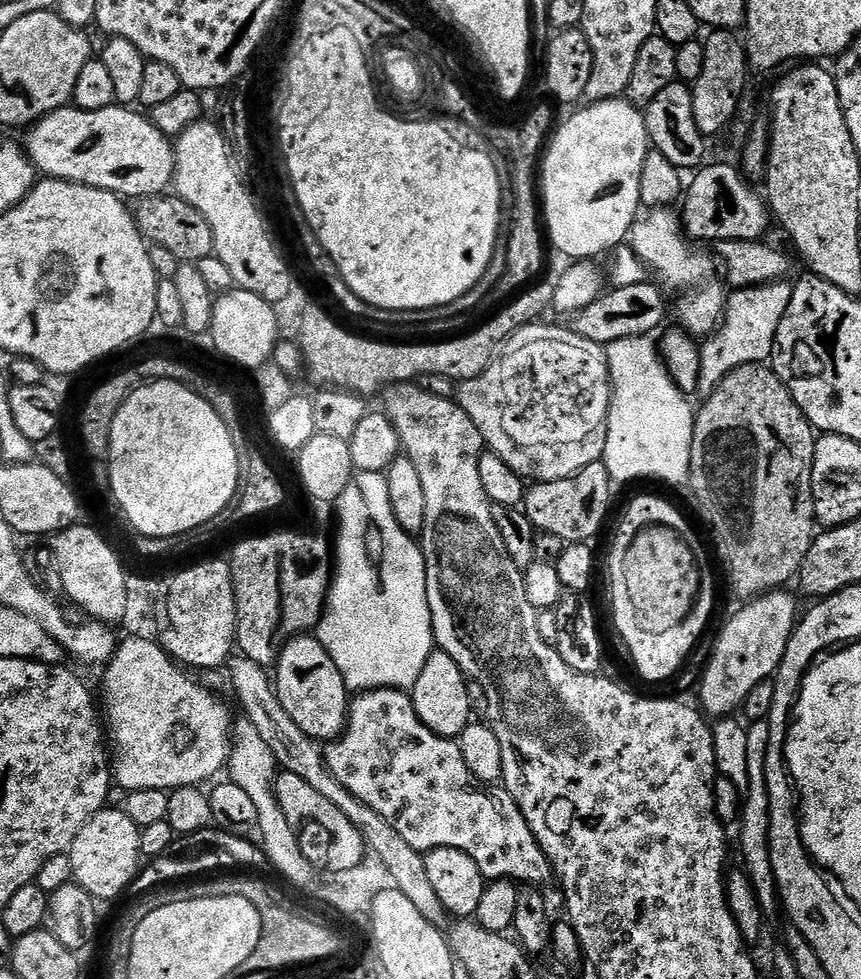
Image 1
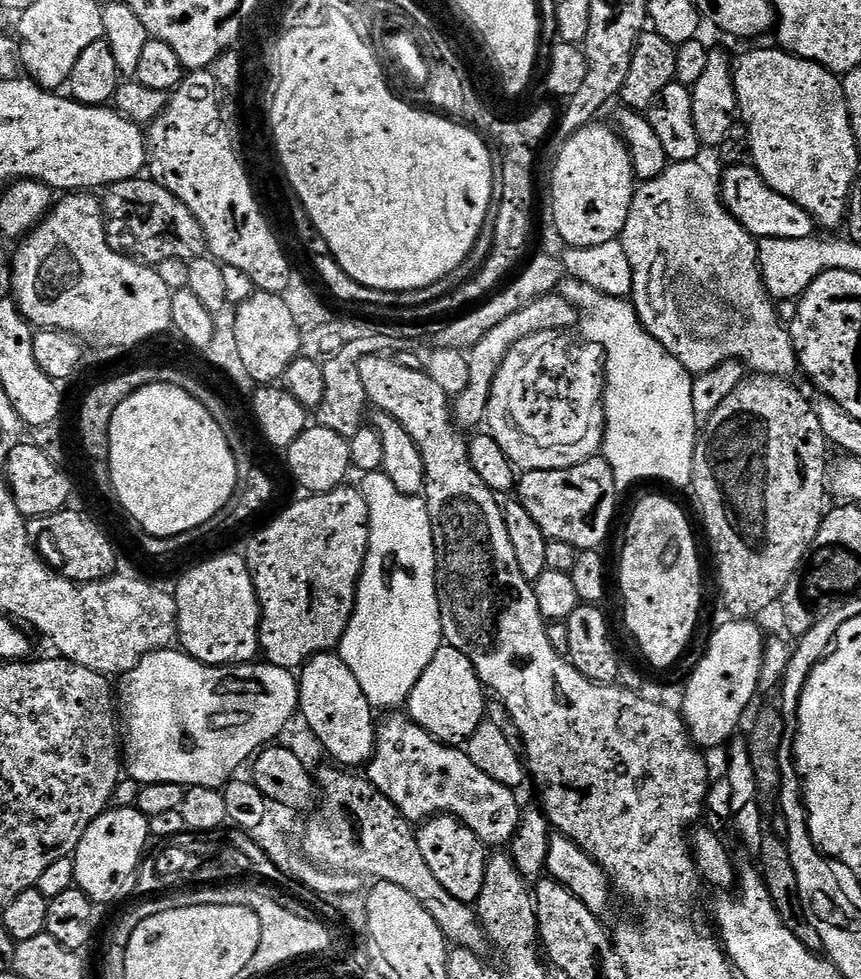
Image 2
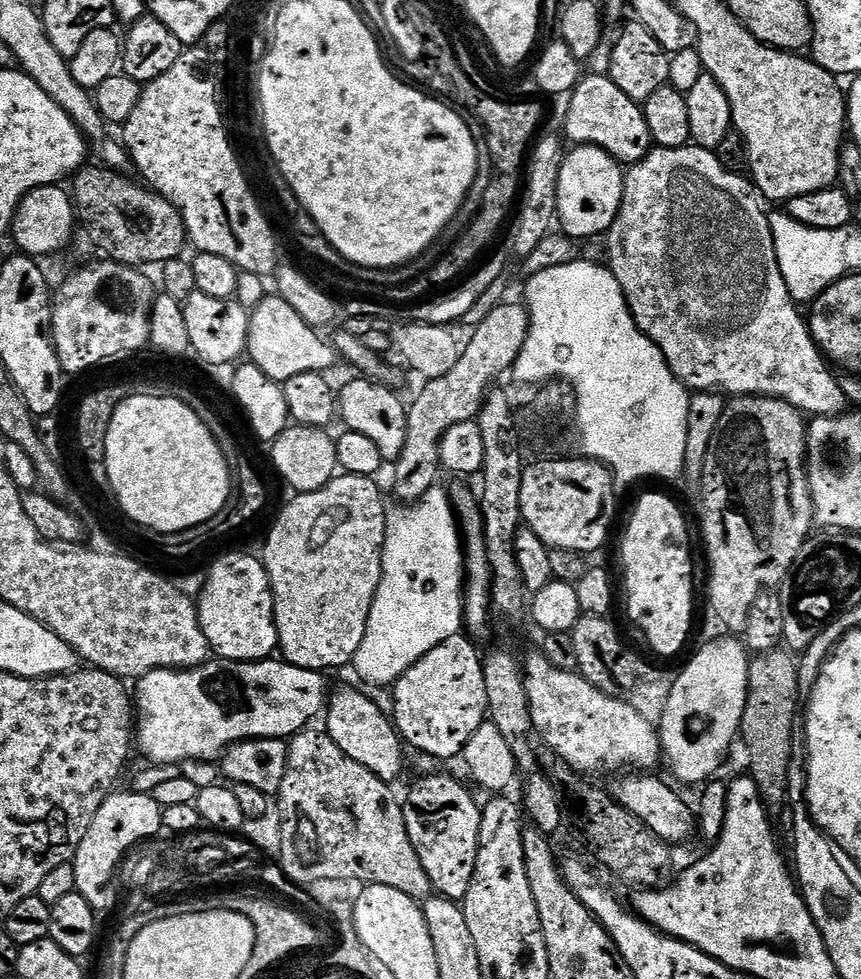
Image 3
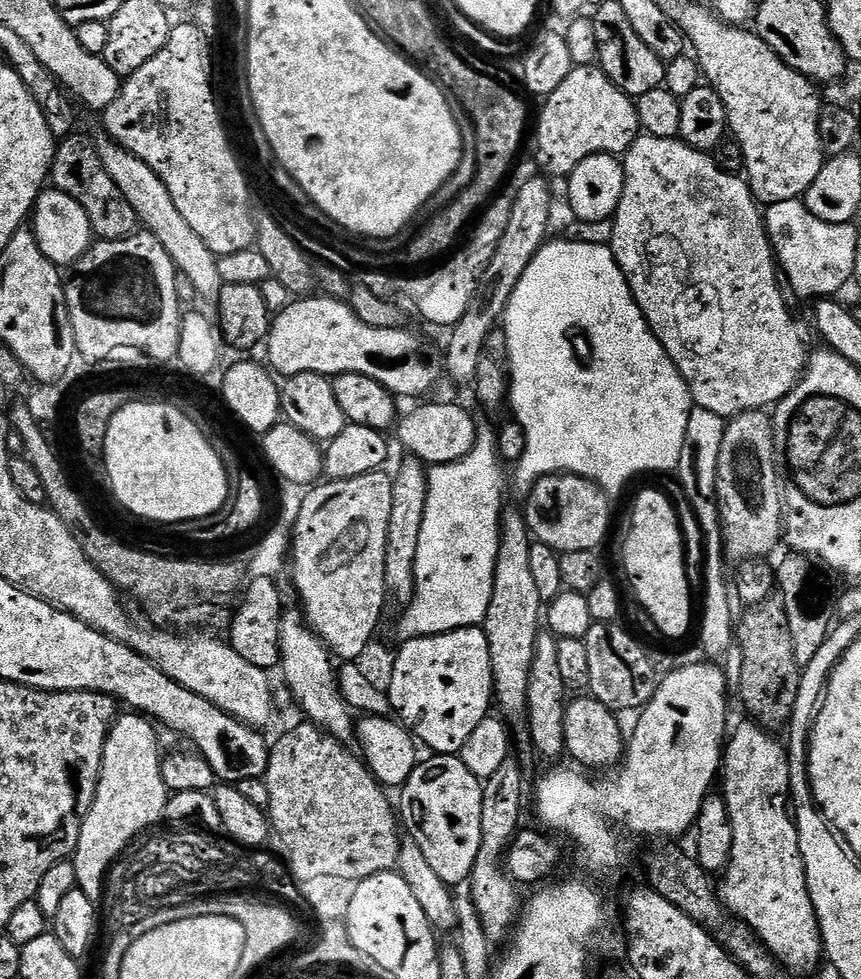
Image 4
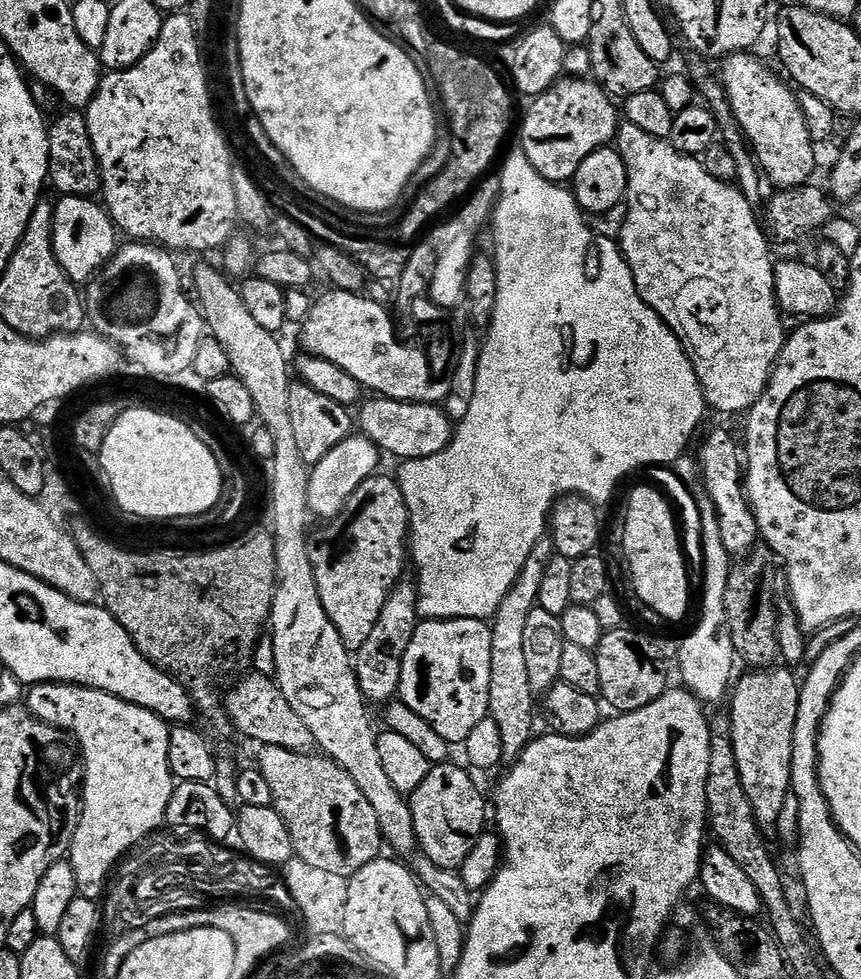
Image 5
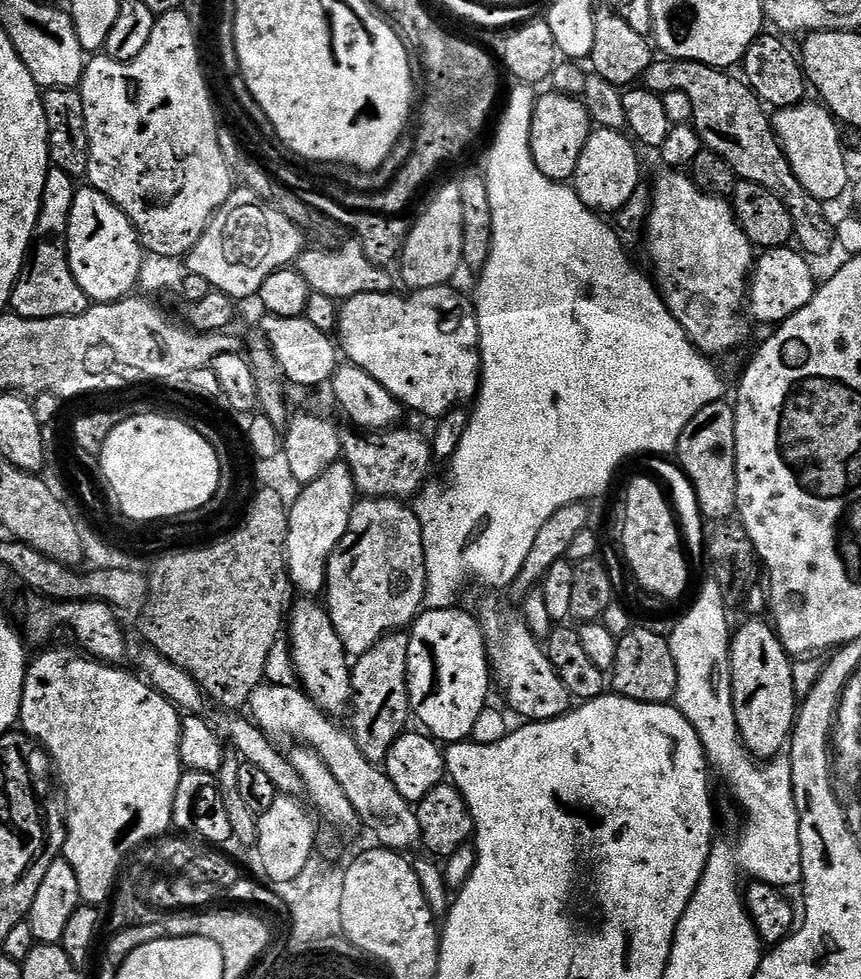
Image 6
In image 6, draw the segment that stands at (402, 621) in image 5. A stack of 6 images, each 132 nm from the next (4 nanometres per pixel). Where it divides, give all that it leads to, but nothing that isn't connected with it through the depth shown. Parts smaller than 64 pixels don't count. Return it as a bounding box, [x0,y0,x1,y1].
[350,630,410,765]

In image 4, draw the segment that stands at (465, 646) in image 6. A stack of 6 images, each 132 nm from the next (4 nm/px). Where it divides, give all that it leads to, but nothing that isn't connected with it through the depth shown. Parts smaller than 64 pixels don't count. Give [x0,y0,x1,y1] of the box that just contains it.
[386,626,494,756]

